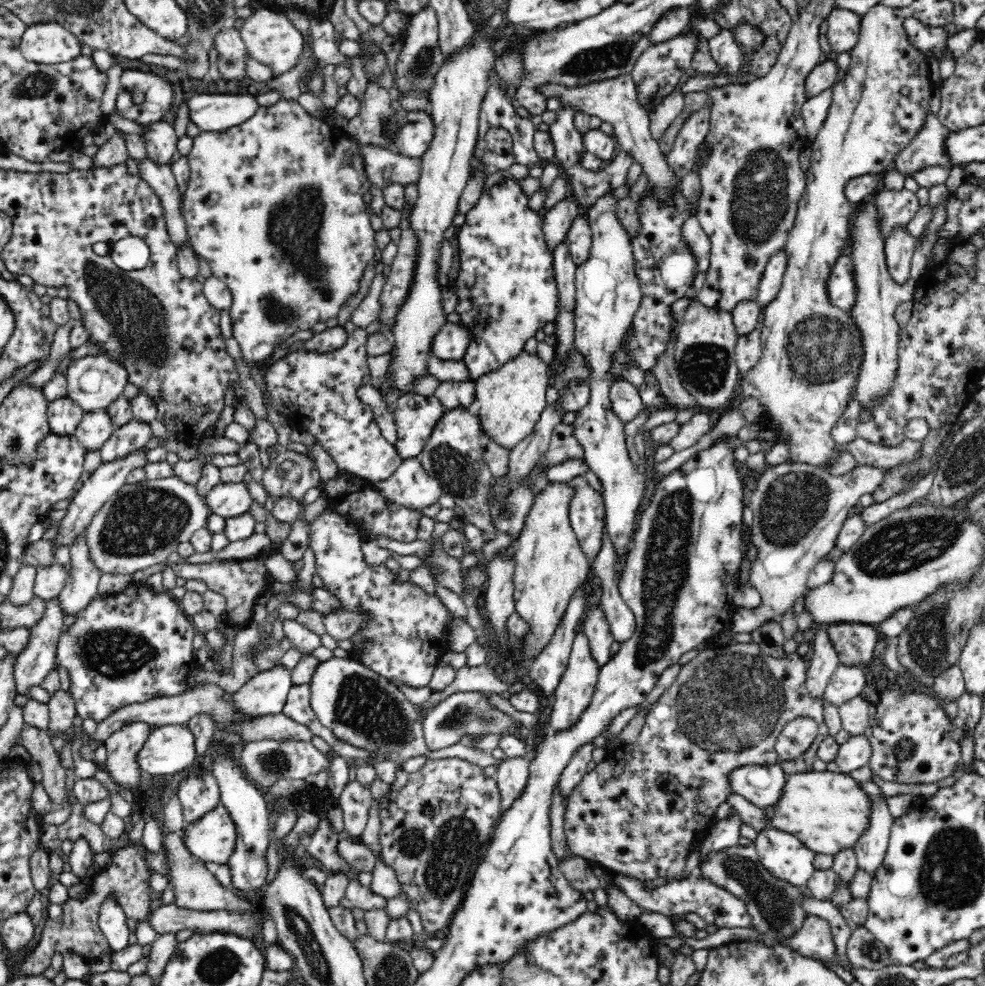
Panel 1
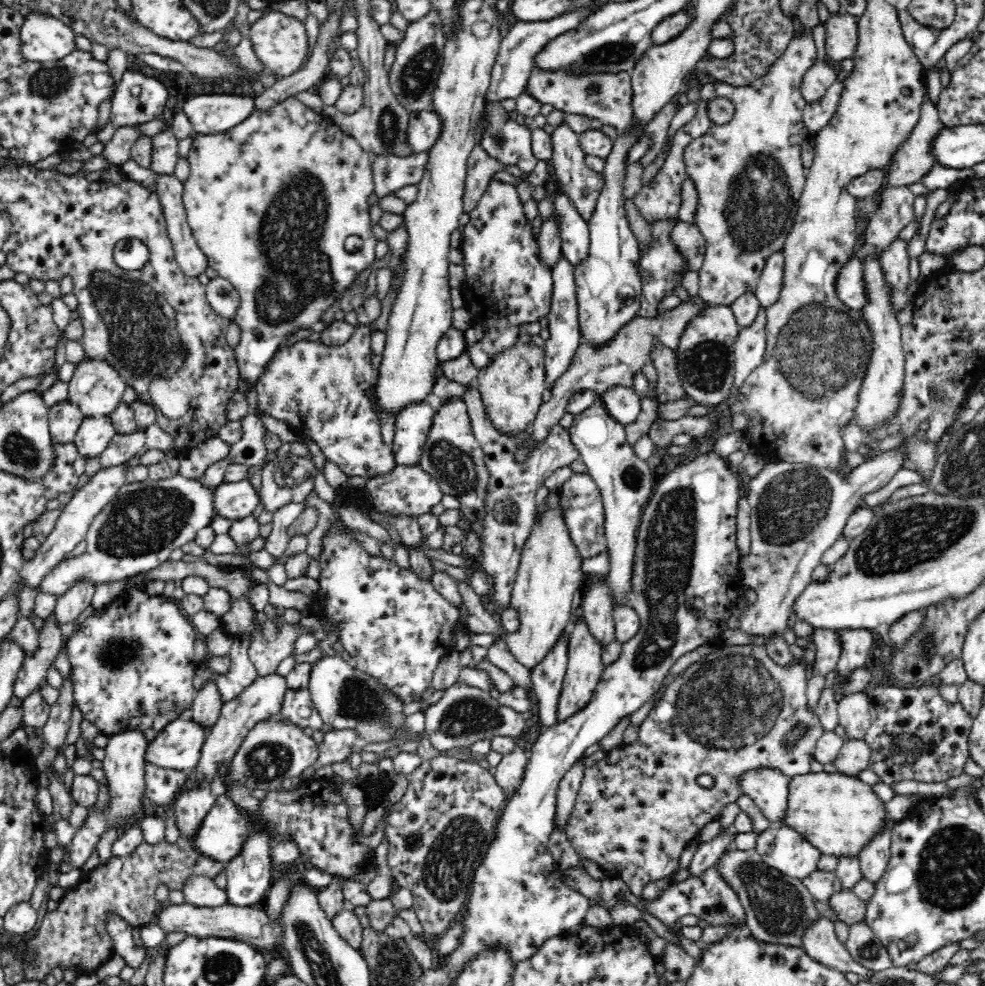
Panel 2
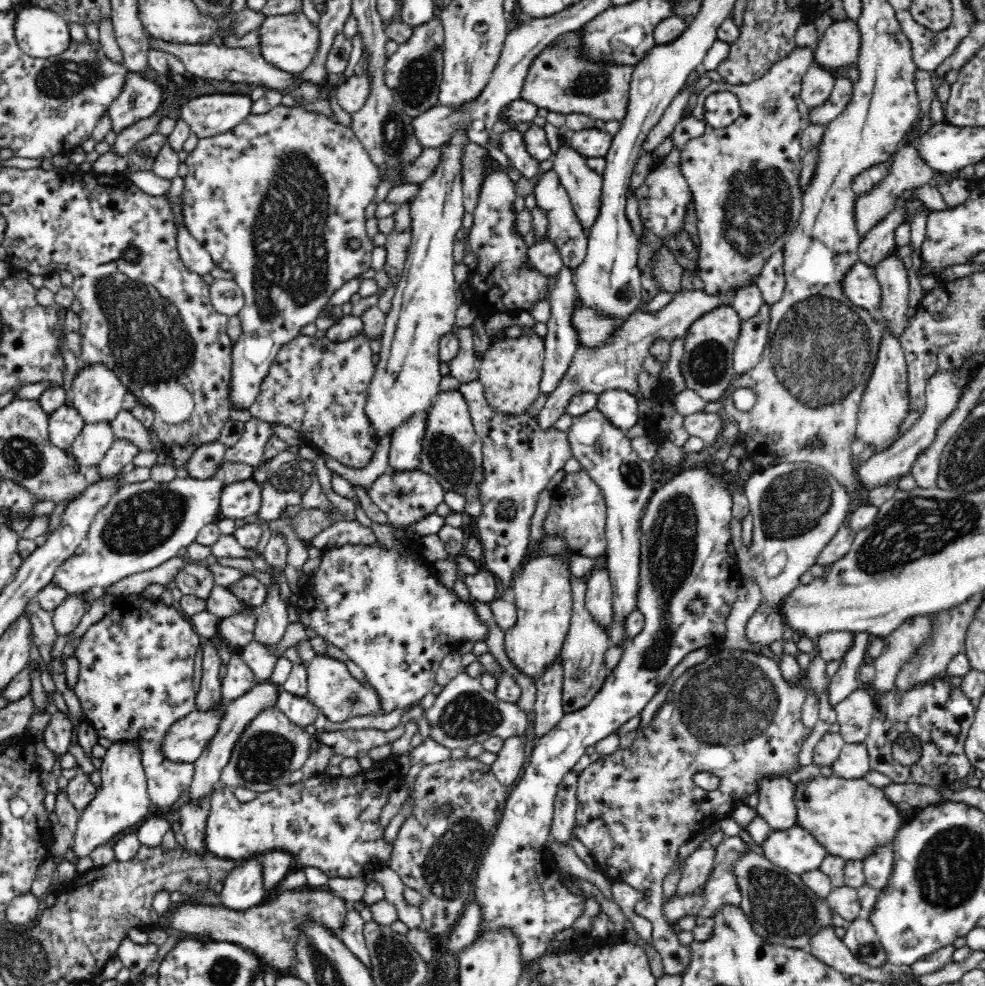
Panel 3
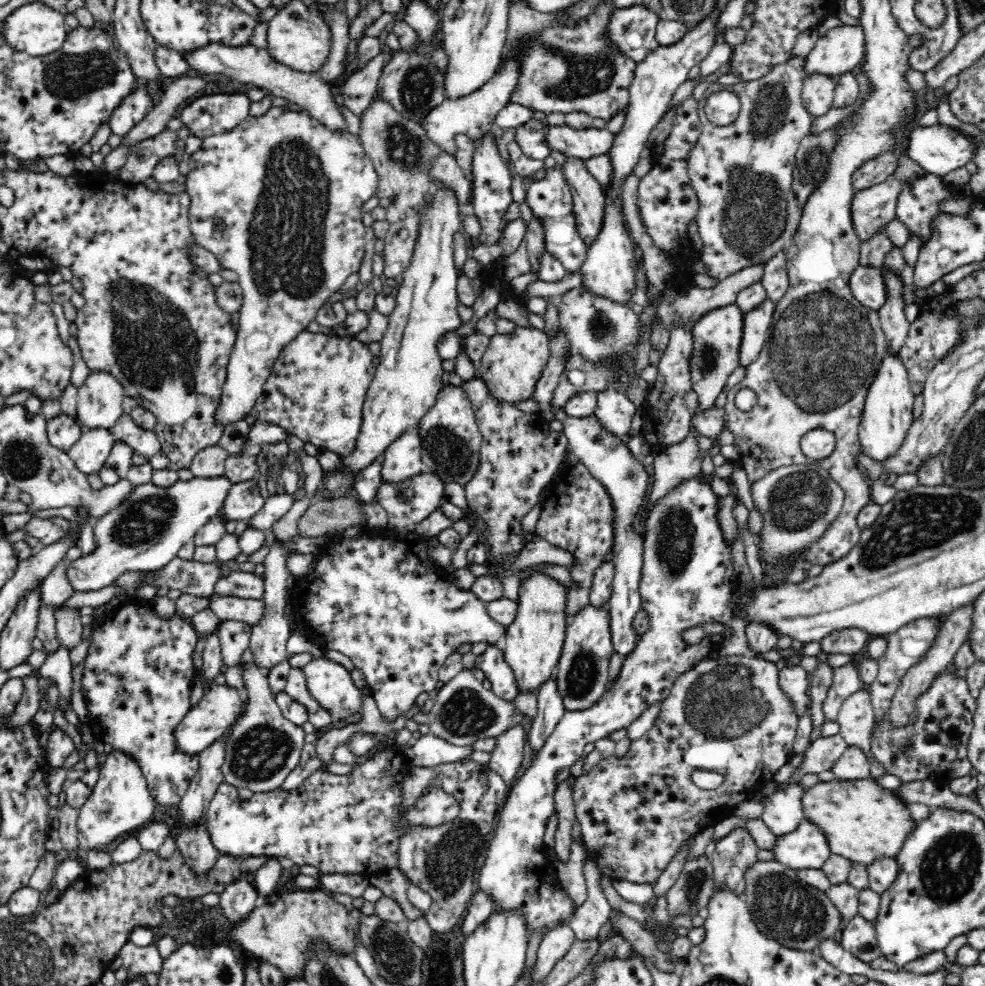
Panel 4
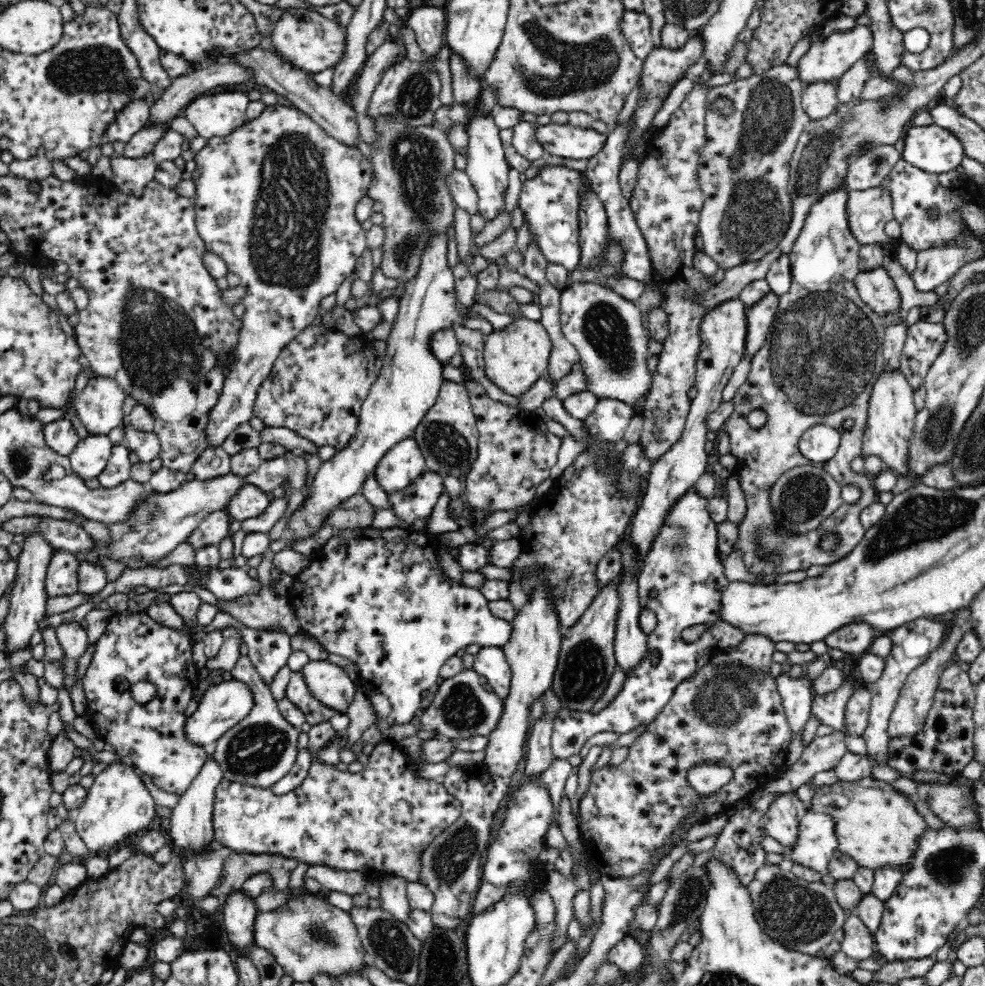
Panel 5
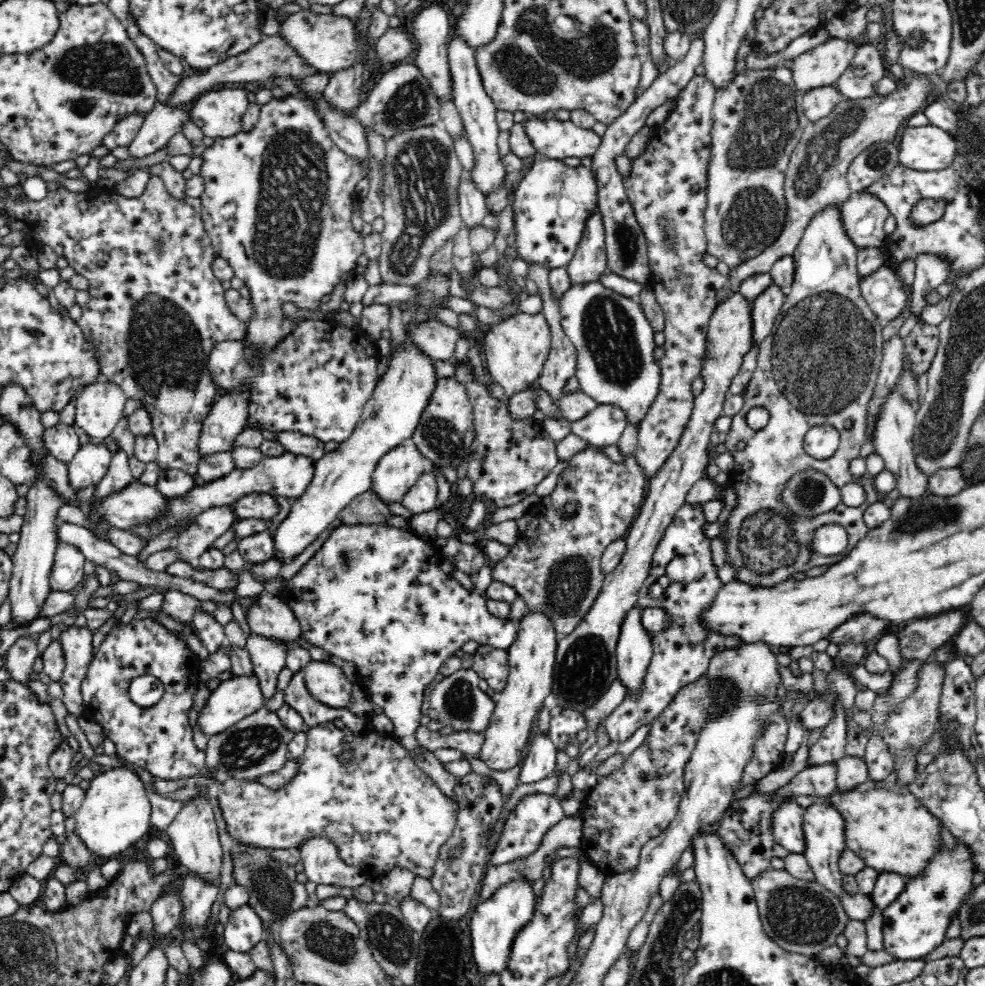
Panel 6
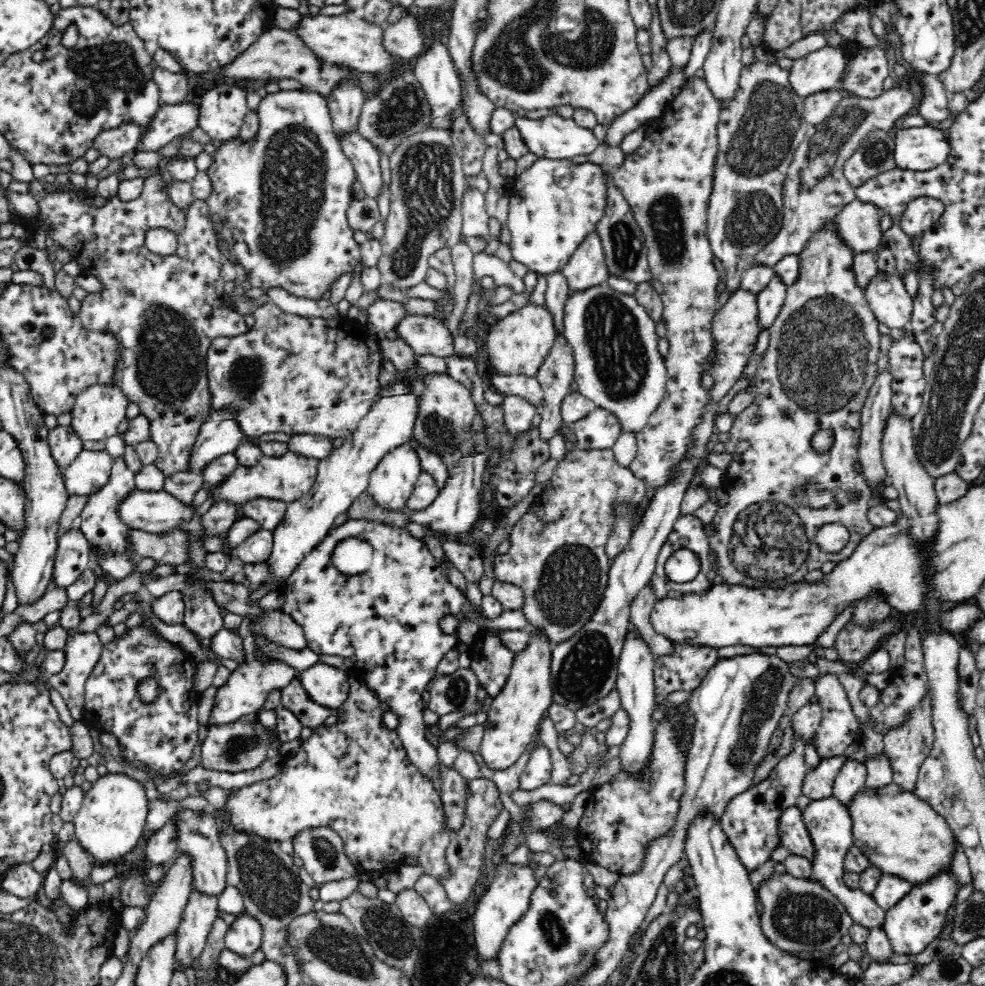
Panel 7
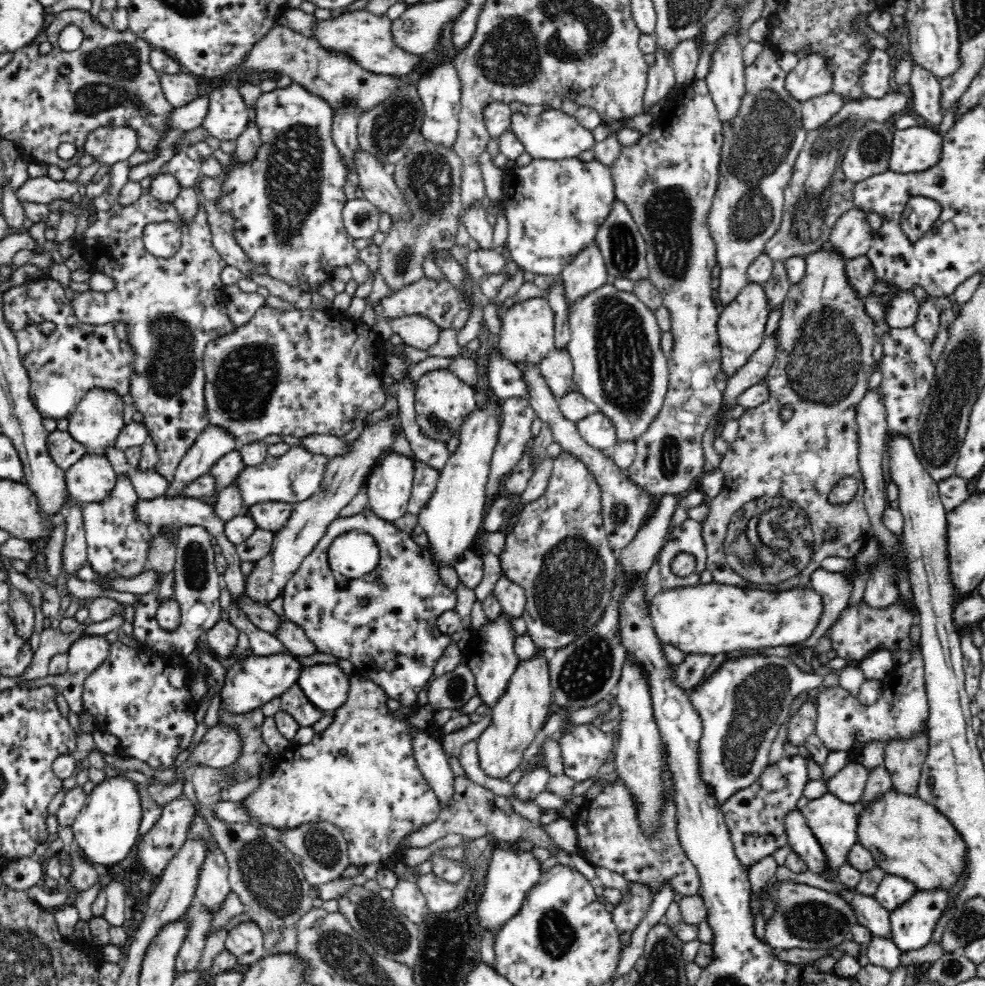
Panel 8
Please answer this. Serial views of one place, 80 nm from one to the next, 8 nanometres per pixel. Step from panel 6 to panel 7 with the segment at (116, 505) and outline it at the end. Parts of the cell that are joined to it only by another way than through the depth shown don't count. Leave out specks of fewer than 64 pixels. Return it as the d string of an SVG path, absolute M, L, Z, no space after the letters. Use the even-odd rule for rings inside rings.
M138 487L118 504L118 517L127 528L154 534L164 533L182 520L190 520L194 512L194 506L181 503L164 490L140 490Z

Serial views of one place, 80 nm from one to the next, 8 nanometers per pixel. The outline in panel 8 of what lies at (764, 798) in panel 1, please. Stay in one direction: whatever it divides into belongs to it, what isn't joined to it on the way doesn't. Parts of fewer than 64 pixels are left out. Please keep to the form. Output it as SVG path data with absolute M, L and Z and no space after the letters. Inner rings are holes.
M792 810L785 819L784 831L788 837L788 847L802 857L802 860L820 876L826 876L826 855L824 849L814 837L803 812Z

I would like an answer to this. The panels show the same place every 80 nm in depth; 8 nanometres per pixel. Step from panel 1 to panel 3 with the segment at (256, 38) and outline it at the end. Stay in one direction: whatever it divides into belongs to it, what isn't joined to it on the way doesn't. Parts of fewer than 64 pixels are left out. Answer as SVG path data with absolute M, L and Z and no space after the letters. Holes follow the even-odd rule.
M302 11L295 14L267 16L256 30L260 30L262 40L256 50L261 53L267 64L278 68L281 72L298 75L312 63L312 58L318 55L316 46L318 27L312 26Z

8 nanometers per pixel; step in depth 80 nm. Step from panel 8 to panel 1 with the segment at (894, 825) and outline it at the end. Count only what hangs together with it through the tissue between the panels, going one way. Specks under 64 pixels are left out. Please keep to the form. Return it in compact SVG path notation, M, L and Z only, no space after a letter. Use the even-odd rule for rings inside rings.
M827 769L786 775L781 796L772 807L763 810L766 828L790 833L815 853L830 855L853 847L866 830L871 816L870 795L862 791L850 775Z

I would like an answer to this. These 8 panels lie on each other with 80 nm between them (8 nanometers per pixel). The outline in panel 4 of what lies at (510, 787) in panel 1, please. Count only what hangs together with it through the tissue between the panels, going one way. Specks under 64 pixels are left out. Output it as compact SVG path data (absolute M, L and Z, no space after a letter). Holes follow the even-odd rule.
M516 725L496 737L496 746L488 762L489 769L500 775L510 786L516 779L518 768L524 762L526 740L526 730L522 725Z

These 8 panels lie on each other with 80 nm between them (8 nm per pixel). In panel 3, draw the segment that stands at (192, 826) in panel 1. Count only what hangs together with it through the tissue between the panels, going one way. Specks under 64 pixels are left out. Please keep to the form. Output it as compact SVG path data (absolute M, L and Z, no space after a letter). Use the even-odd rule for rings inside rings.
M393 757L374 763L371 769L353 777L333 777L322 773L296 784L280 786L268 792L258 793L249 802L241 802L233 793L233 788L224 785L213 792L210 811L206 819L204 845L208 852L221 859L241 860L254 852L287 850L298 864L316 867L329 878L361 877L375 872L389 862L392 845L382 839L383 833L378 825L381 810L388 802L388 794L400 786L403 775Z

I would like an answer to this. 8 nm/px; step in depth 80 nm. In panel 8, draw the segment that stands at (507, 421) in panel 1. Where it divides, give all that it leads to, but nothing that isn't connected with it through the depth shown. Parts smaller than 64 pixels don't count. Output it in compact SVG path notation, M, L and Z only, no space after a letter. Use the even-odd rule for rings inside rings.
M544 297L513 303L506 309L505 316L500 319L500 323L496 351L500 357L514 365L523 366L523 368L528 365L538 365L555 347L554 311L548 305L548 299Z

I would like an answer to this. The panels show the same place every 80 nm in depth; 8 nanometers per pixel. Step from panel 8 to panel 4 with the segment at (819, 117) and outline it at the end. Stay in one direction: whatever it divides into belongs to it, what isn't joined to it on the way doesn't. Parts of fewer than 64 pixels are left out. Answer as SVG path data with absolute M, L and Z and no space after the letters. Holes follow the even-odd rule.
M808 75L801 91L802 101L812 117L824 116L834 101L836 84L826 75Z

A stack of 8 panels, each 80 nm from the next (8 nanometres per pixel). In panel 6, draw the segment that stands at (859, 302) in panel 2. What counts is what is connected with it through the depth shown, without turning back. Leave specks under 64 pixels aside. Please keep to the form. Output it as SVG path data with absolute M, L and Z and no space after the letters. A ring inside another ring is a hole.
M890 266L880 267L860 278L862 298L881 323L898 318L906 308L906 291Z

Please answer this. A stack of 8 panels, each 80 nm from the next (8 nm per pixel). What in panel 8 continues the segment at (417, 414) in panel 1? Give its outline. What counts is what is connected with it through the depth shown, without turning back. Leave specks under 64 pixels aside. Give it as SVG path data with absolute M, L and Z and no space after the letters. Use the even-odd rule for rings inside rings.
M390 450L366 478L368 505L382 520L393 523L407 513L415 475L412 455Z

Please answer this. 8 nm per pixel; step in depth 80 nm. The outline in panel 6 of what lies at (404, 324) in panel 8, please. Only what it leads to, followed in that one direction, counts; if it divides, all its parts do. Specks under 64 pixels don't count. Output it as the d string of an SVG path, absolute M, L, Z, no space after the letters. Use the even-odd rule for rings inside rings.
M440 321L422 323L410 332L412 341L434 361L453 361L459 332Z

